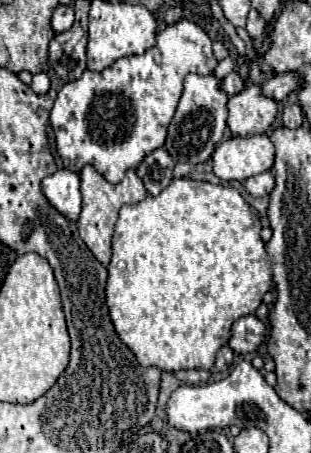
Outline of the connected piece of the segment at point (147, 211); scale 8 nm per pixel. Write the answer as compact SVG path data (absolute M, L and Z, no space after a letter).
M173 179L157 197L147 195L143 201L135 205L123 205L119 211L119 219L115 223L113 233L113 257L109 263L109 279L105 289L105 303L109 307L109 317L113 321L113 327L119 335L119 339L133 351L139 365L143 367L159 367L161 371L181 371L181 369L211 369L215 365L215 353L229 343L231 337L231 325L241 317L255 313L255 309L261 305L263 295L271 289L271 267L269 267L269 255L265 251L265 243L261 241L261 221L257 211L241 197L241 193L233 187L223 185L211 185L207 181L193 181L193 179Z

